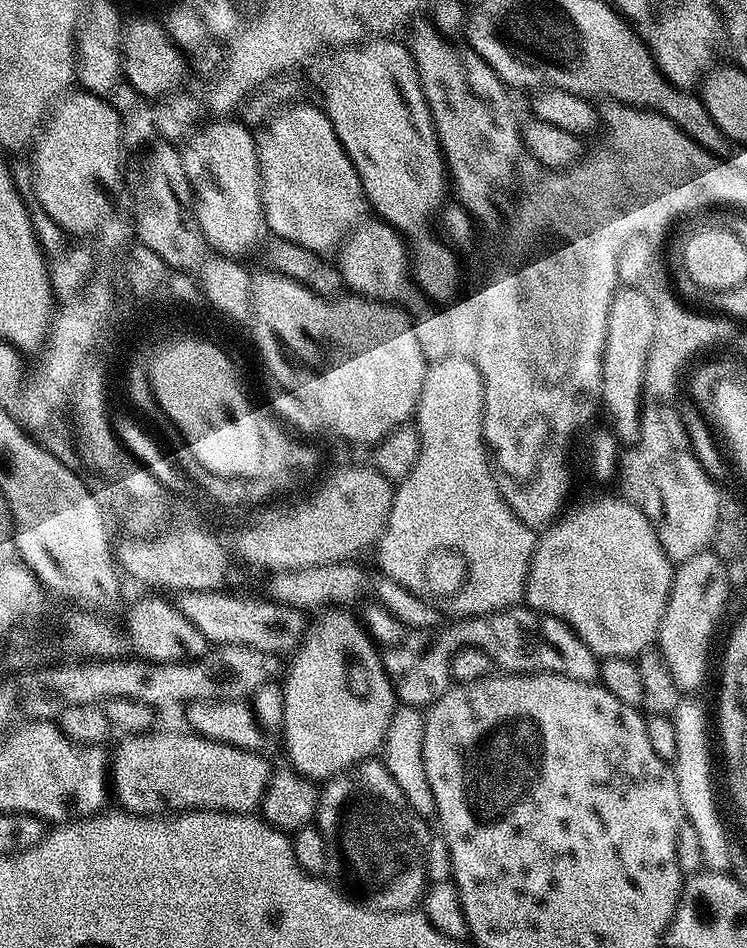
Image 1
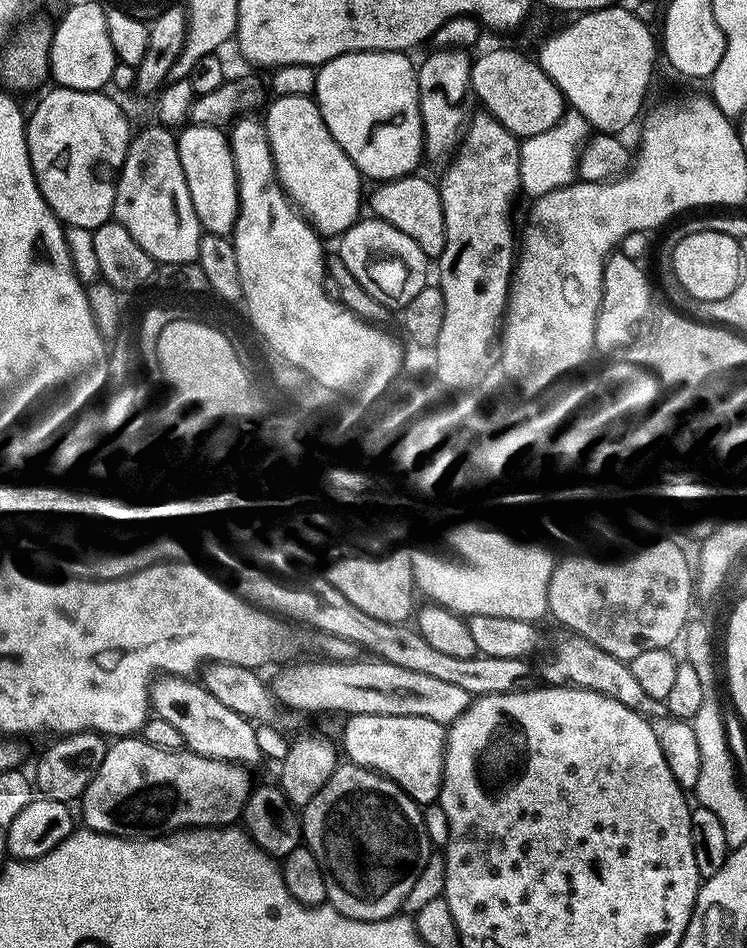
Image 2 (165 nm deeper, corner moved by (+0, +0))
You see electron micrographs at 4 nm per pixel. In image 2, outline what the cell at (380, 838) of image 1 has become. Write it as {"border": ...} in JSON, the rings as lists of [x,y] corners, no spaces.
{"border":[[[347,762],[337,763],[334,774],[330,774],[330,778],[326,778],[326,786],[322,786],[322,790],[318,790],[318,794],[314,794],[314,798],[310,798],[310,802],[303,805],[302,840],[315,854],[322,866],[322,874],[326,878],[326,890],[328,891],[327,903],[339,910],[343,916],[349,916],[355,920],[384,920],[387,916],[397,915],[403,909],[406,894],[410,894],[414,882],[418,882],[418,874],[422,874],[429,856],[434,852],[434,845],[428,839],[428,831],[424,825],[424,813],[421,805],[417,804],[415,800],[411,800],[393,780],[371,772],[369,768]]]}

